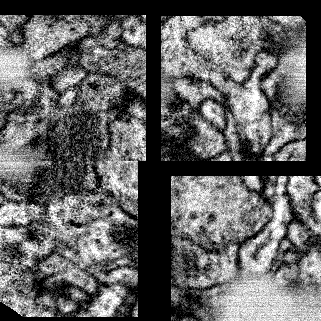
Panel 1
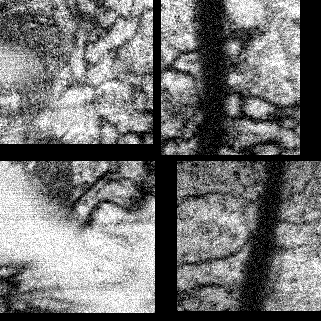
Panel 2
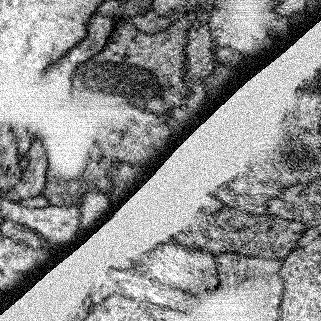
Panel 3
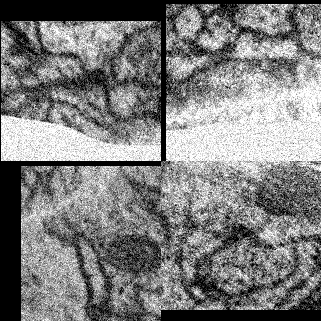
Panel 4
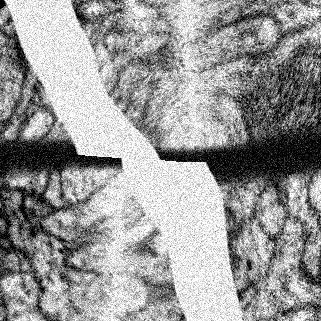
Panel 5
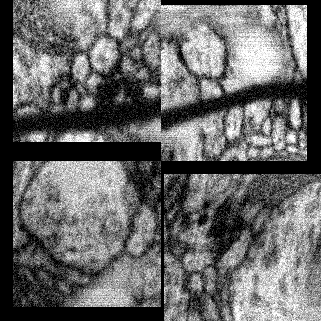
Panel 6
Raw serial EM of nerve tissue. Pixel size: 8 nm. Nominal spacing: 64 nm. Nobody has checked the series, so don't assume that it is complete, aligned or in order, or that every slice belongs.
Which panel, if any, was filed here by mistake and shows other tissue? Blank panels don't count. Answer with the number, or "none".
6

